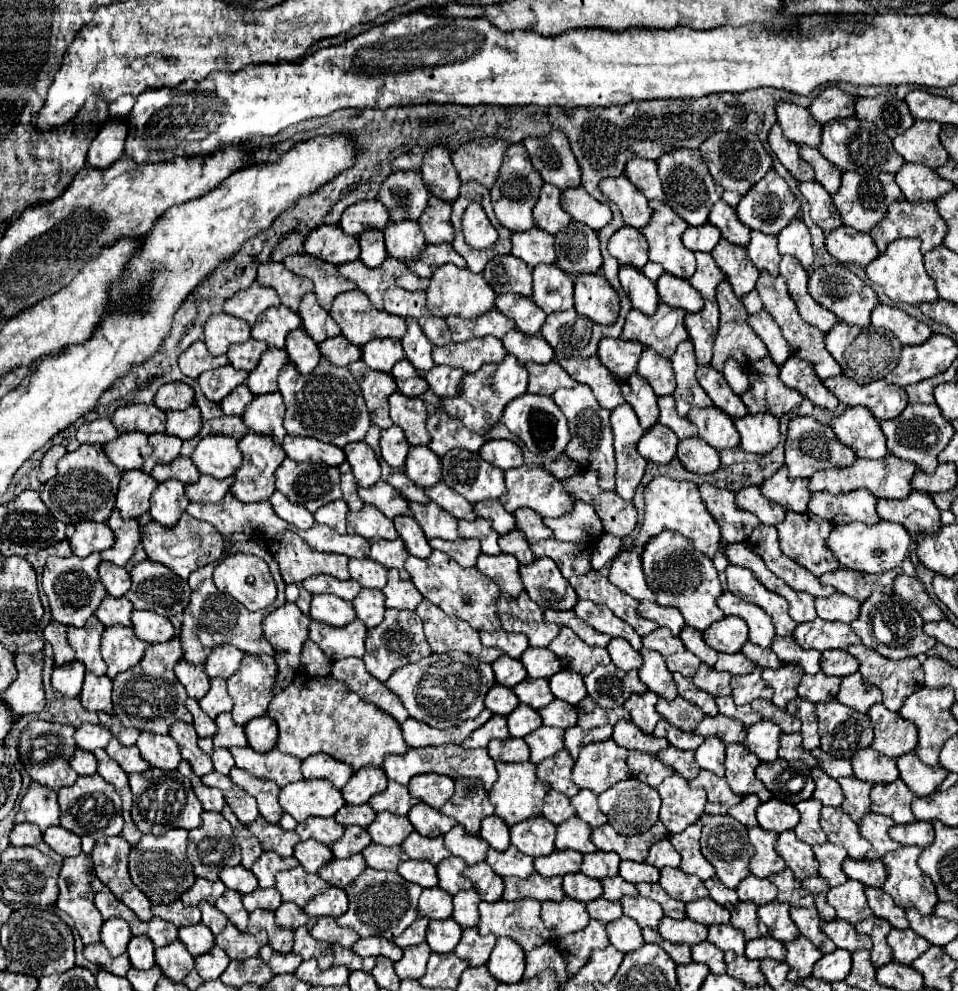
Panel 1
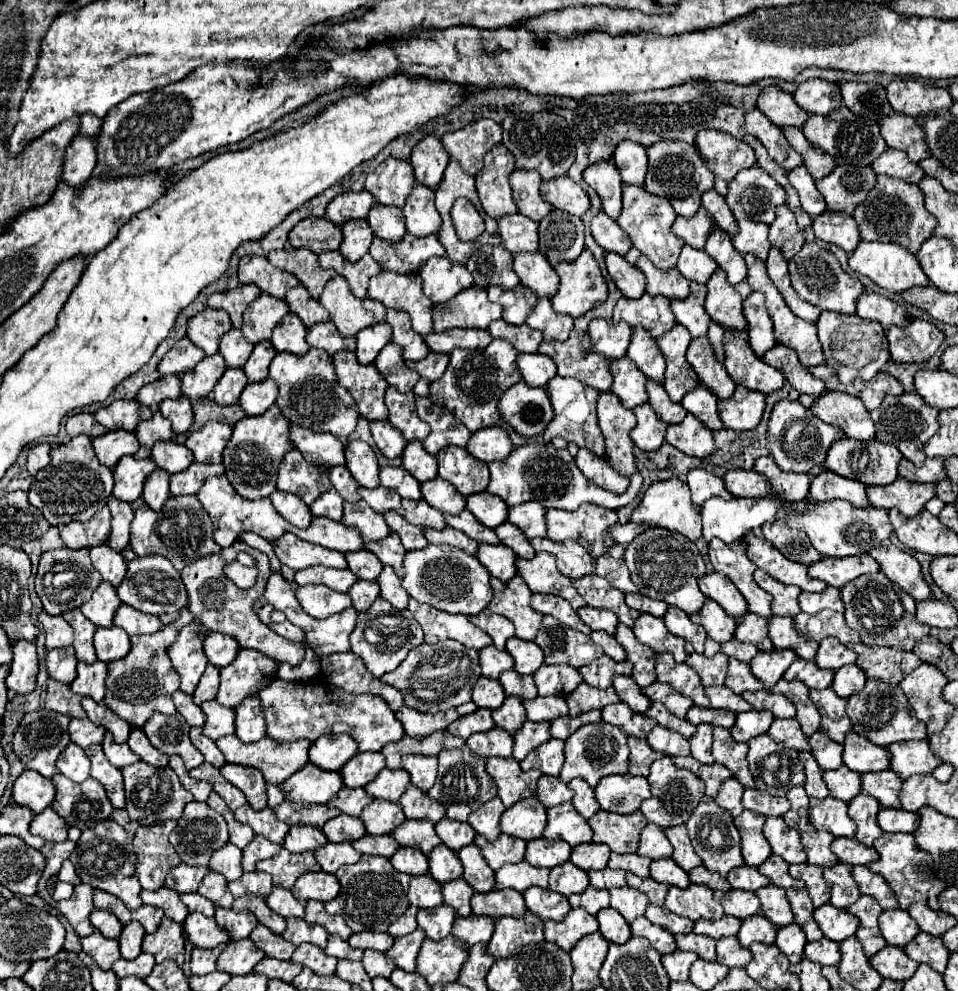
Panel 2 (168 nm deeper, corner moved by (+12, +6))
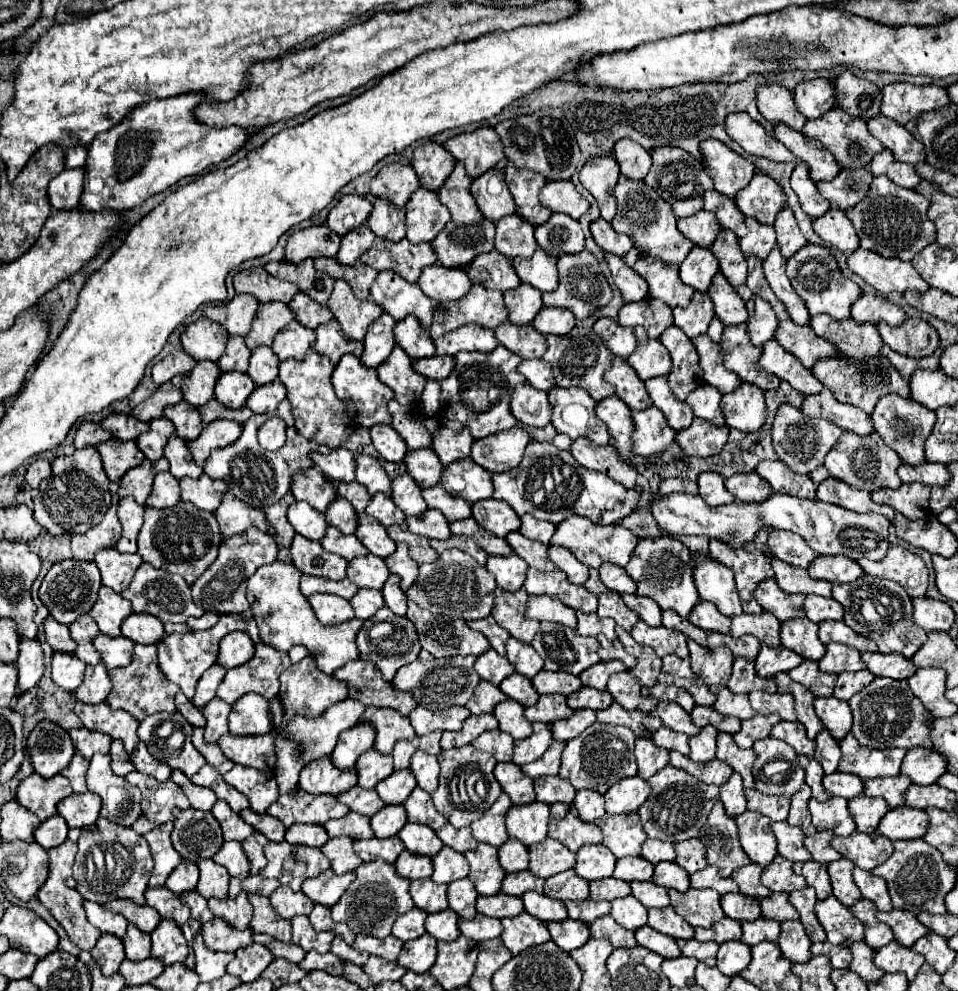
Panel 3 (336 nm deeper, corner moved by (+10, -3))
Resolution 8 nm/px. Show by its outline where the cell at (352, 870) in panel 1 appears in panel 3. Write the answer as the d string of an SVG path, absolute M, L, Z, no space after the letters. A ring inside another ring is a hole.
M332 838L322 846L322 854L330 860L330 868L338 874L352 872L362 864L362 860L356 856L352 848L350 838Z

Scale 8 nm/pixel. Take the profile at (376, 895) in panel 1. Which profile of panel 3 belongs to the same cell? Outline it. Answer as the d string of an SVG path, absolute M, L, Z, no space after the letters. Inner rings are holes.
M384 860L362 864L360 868L354 870L354 874L356 874L354 882L348 886L338 904L332 906L332 920L348 924L354 934L370 934L382 940L390 936L396 918L414 908L414 902L408 894L410 882L406 878L398 878L394 866L386 864Z

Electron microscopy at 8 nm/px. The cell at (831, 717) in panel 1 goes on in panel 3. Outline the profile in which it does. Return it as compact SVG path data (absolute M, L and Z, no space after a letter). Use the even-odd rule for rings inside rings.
M834 696L830 698L816 698L814 702L818 718L824 722L826 730L832 734L836 742L840 742L852 728L852 712L848 702L836 700Z

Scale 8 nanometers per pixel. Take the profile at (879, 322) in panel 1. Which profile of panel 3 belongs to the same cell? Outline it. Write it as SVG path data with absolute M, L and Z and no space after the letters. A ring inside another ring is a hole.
M862 294L854 304L852 304L852 318L860 324L870 322L886 322L890 326L900 326L906 320L906 314L900 306L880 298L880 296L866 296Z

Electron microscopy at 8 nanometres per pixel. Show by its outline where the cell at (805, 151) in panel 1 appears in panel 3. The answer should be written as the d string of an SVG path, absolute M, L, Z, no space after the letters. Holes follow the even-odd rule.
M784 124L776 126L776 138L800 160L804 160L810 166L810 180L820 182L820 180L834 180L836 174L840 172L840 166L836 164L834 156L822 148L816 140L806 138L802 132L796 132L792 128L786 128Z

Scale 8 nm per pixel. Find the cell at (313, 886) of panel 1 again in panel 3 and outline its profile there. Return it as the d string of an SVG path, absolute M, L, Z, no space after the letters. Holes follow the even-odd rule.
M268 842L266 848L268 864L260 870L262 878L276 878L284 886L298 892L306 878L318 876L330 868L330 862L320 848L294 848L286 842Z

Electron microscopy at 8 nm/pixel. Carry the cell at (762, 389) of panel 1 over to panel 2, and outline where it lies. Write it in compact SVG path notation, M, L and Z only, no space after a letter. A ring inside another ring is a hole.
M748 331L724 333L724 367L736 385L768 395L784 385L784 375L764 363L748 343Z

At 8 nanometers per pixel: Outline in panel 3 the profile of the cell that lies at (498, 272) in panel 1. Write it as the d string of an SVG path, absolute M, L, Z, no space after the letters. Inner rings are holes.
M498 250L476 256L474 262L468 266L468 276L474 284L500 292L520 286L520 278L516 276L512 262Z

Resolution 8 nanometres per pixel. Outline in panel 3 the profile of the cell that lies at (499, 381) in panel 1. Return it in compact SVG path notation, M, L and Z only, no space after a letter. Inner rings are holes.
M498 344L492 352L458 352L456 366L452 374L440 382L440 408L450 420L462 422L472 438L484 438L500 430L510 430L518 424L510 414L510 400L512 392L518 384L524 382L524 376L516 370L522 358L508 348Z

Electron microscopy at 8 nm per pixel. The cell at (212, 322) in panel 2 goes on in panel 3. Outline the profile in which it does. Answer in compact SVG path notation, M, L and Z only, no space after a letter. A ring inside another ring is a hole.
M202 316L194 324L190 324L182 336L182 346L184 350L194 358L194 360L218 360L224 354L226 342L228 342L228 332L222 324Z

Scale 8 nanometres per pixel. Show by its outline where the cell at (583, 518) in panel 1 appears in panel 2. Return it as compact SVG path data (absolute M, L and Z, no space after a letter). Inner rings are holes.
M588 503L580 505L576 511L548 509L546 521L548 537L552 537L552 541L578 541L592 555L592 559L598 559L614 545L612 539L608 539L608 527L618 525L618 515L606 507Z

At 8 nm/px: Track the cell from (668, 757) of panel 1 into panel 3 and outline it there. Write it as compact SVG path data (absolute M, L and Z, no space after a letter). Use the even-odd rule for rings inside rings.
M660 726L658 732L654 732L652 736L654 744L658 748L666 748L666 750L676 750L684 756L690 754L690 748L688 748L688 736L686 734L678 734L678 732L672 732L670 728L666 726Z

